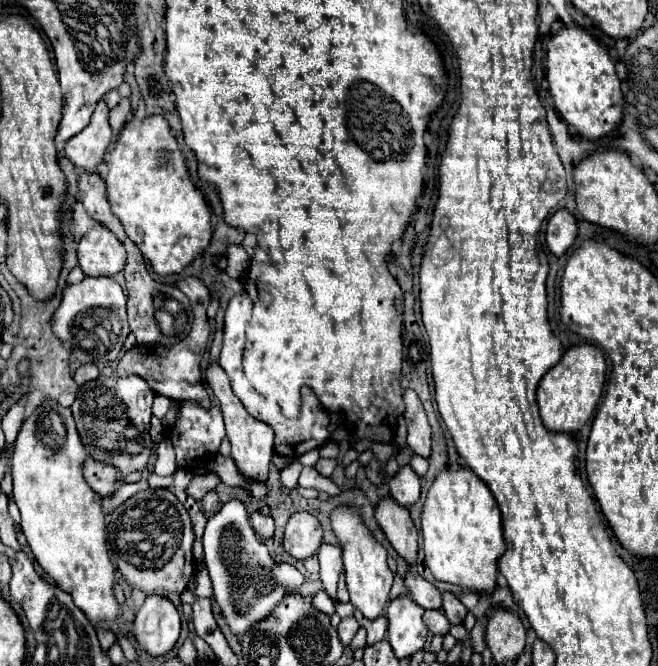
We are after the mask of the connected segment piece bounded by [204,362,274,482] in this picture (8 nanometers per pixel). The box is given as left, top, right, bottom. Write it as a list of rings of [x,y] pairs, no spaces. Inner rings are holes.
[[[210,362],[204,374],[206,374],[208,386],[212,388],[214,396],[220,402],[220,410],[222,410],[224,424],[226,424],[226,436],[228,436],[228,440],[232,444],[232,458],[234,458],[238,470],[242,474],[246,474],[248,478],[266,482],[266,478],[268,478],[268,466],[270,466],[270,460],[274,456],[274,448],[272,448],[272,444],[274,444],[274,432],[272,432],[272,428],[268,428],[268,424],[264,424],[262,420],[256,420],[254,416],[248,414],[248,410],[244,408],[244,404],[240,404],[240,398],[232,392],[230,380],[228,380],[226,372],[220,368],[218,362]]]

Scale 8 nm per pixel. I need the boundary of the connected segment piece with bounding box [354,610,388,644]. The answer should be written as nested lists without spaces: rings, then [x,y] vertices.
[[[354,612],[354,618],[358,620],[360,626],[366,628],[368,632],[368,644],[374,644],[378,640],[382,640],[386,636],[386,630],[388,630],[388,618],[386,616],[380,616],[380,620],[364,620],[362,612]]]

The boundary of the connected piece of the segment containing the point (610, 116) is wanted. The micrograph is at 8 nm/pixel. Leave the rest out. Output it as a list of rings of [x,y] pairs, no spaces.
[[[562,26],[546,40],[546,80],[560,116],[582,136],[598,140],[622,120],[622,88],[608,50],[580,26]]]

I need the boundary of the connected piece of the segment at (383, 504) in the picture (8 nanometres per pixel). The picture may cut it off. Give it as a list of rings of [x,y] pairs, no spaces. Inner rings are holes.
[[[382,498],[374,508],[376,520],[384,530],[386,538],[394,546],[394,550],[408,562],[416,564],[418,552],[418,532],[410,520],[408,508],[396,504],[392,498]]]

